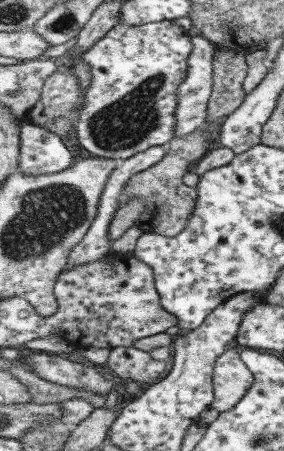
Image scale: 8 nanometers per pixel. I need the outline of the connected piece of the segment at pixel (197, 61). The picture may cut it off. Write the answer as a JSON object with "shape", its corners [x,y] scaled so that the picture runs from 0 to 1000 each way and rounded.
{"shape":[[[665,78],[673,95],[669,118],[658,122],[658,151],[644,177],[620,191],[616,200],[616,288],[613,302],[669,299],[701,286],[718,273],[725,257],[729,222],[746,200],[746,124],[754,106],[739,91],[701,78]]]}

